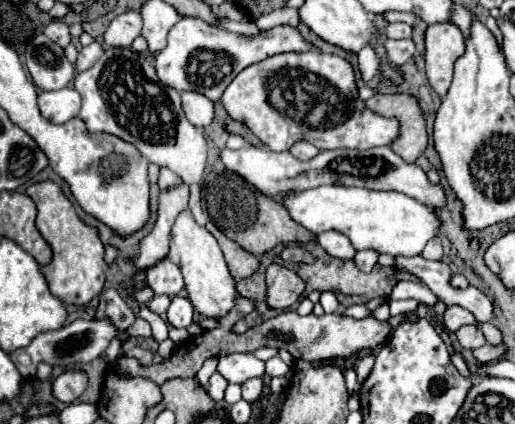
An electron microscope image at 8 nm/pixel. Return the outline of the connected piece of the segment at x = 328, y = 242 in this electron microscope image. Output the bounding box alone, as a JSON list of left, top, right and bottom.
[316,230,356,260]

